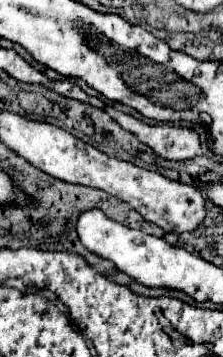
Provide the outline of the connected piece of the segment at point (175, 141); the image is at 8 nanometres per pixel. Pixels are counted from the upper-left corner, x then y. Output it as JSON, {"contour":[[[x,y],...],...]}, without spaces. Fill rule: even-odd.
{"contour":[[[103,105],[103,109],[113,117],[123,129],[137,135],[137,139],[149,145],[157,155],[169,161],[185,161],[199,155],[199,133],[189,127],[173,127],[173,125],[147,125],[133,115],[121,113],[111,105]]]}

